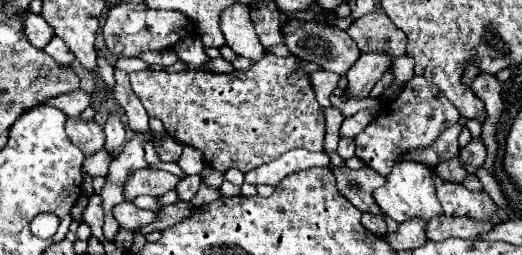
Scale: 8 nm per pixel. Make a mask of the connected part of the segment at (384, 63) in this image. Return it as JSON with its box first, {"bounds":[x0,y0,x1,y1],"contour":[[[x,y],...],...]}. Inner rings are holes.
{"bounds":[348,52,394,98],"contour":[[[362,52],[356,64],[348,70],[348,92],[352,98],[366,98],[372,86],[392,66],[394,58],[388,52]]]}

